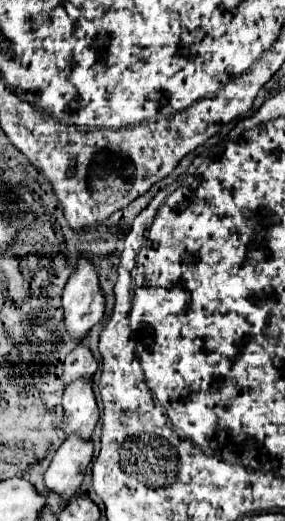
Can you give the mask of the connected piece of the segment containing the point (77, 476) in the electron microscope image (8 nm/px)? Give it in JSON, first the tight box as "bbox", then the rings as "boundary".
{"bbox":[45,436,93,500],"boundary":[[[69,436],[57,454],[53,456],[47,472],[45,486],[49,492],[59,494],[63,500],[79,494],[85,470],[93,458],[93,442],[85,442],[79,436]]]}

